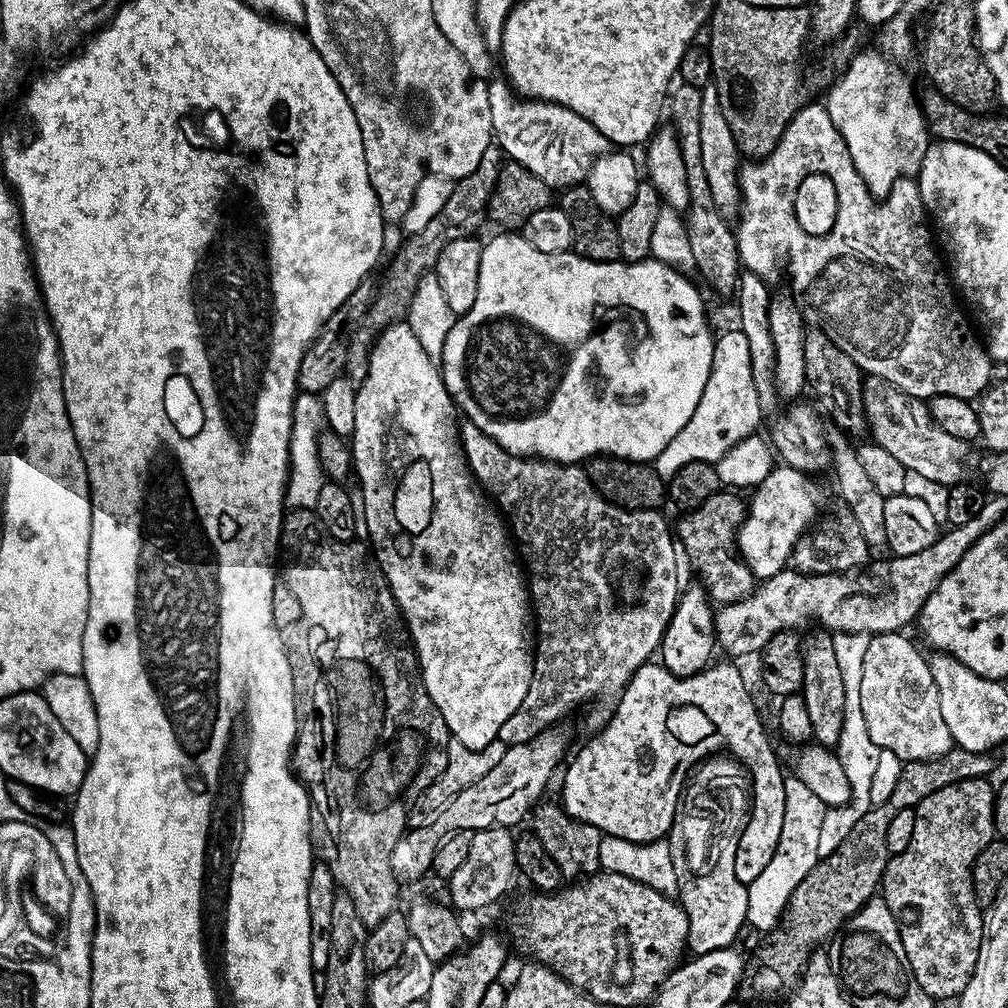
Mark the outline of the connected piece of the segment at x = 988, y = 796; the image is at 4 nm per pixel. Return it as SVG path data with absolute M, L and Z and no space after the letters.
M987 777L960 780L957 784L934 790L915 807L916 821L909 845L901 853L889 855L884 868L882 895L886 906L895 914L900 925L902 946L906 950L908 967L918 986L937 1002L959 997L972 980L983 940L981 905L972 889L972 864L978 854L995 837L995 789Z

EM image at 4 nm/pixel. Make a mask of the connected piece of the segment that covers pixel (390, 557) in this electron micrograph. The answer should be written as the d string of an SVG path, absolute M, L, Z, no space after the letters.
M392 322L389 325L385 332L383 329L377 335L376 341L372 344L368 373L364 381L358 385L354 398L354 430L350 437L350 451L354 476L360 479L358 491L364 499L362 524L363 527L364 524L368 527L367 539L370 541L370 547L377 564L384 571L388 587L392 590L392 596L396 599L396 605L400 607L402 619L410 633L410 640L418 657L419 675L423 677L428 697L441 712L451 732L451 739L455 743L466 746L470 750L482 750L486 746L497 743L502 724L518 710L518 706L522 705L522 700L530 688L534 653L534 637L532 638L534 612L531 607L528 609L530 592L528 596L528 588L524 585L526 572L518 559L513 537L506 531L501 513L487 495L478 491L476 478L472 475L472 469L468 467L468 459L464 457L464 449L460 446L458 409L452 403L452 395L446 390L437 361L431 360L426 350L422 350L418 338L414 338L414 330L410 330L406 322Z

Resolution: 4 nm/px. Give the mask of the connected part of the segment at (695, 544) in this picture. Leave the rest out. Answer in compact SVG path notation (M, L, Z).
M735 491L732 492L715 492L710 498L706 498L706 502L702 502L702 506L685 511L681 515L684 517L681 518L680 525L676 524L674 528L683 555L688 555L689 562L704 579L702 587L708 593L709 601L720 606L751 596L754 587L753 574L741 558L740 548L736 544L736 534L746 515L746 504L743 499L740 501L735 496Z

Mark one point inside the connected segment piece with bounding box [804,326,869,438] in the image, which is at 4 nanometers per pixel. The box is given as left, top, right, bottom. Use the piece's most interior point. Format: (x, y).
(834, 377)

